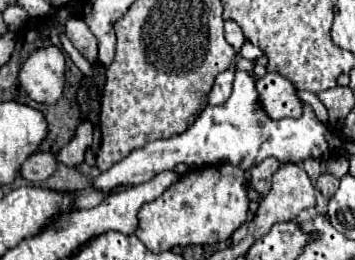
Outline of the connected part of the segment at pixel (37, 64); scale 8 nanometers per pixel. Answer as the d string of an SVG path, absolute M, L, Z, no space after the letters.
M59 47L33 51L19 71L19 83L33 101L57 103L65 89L65 57Z

